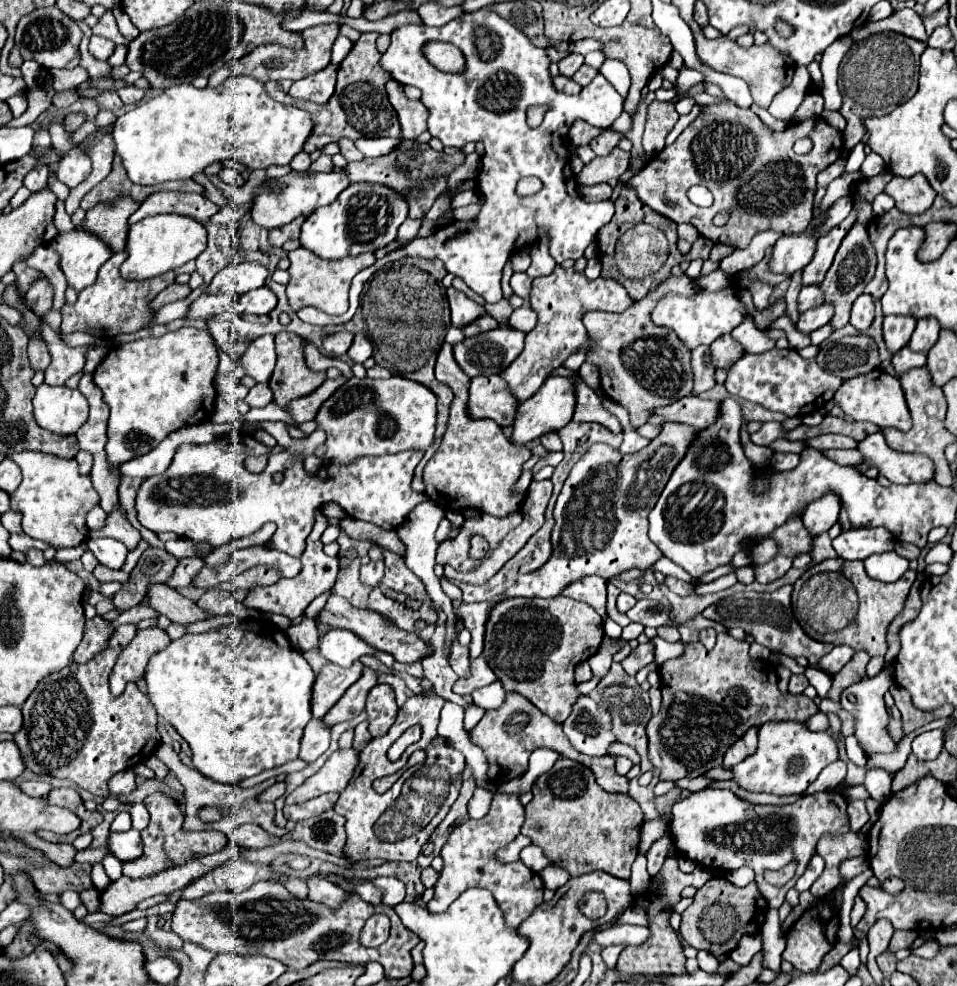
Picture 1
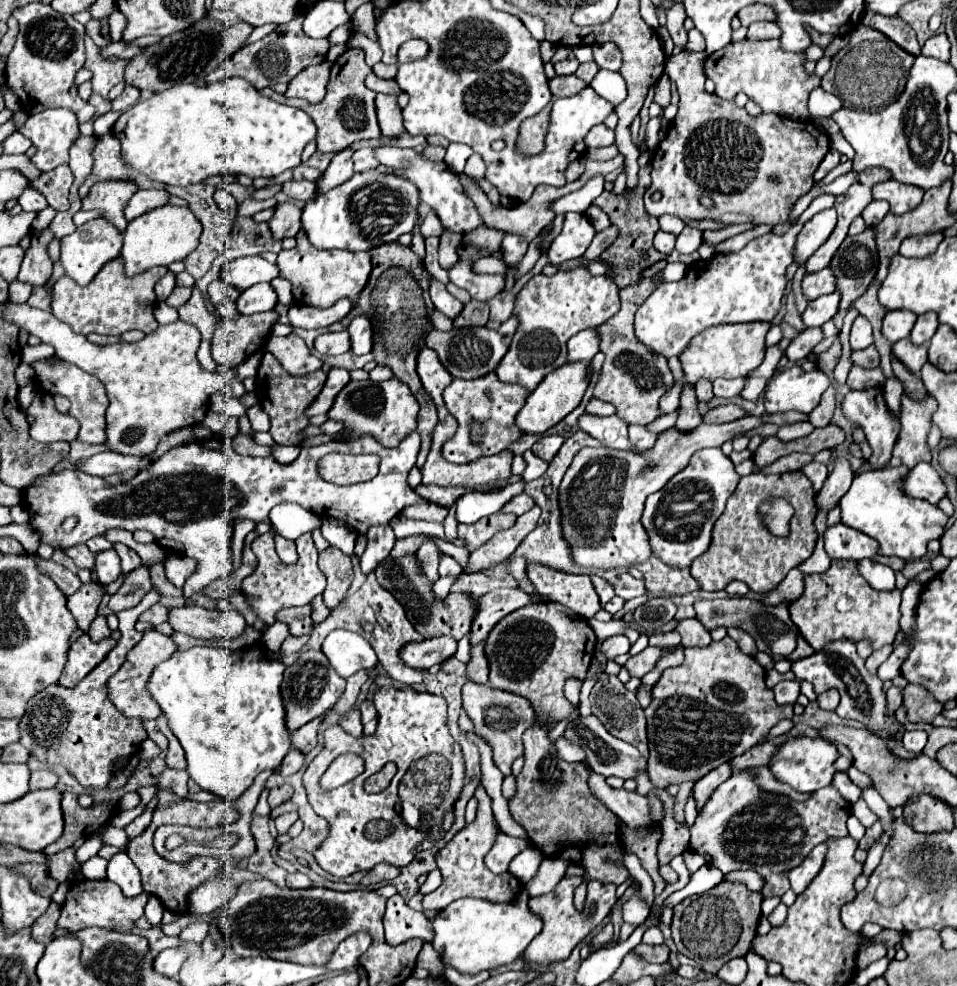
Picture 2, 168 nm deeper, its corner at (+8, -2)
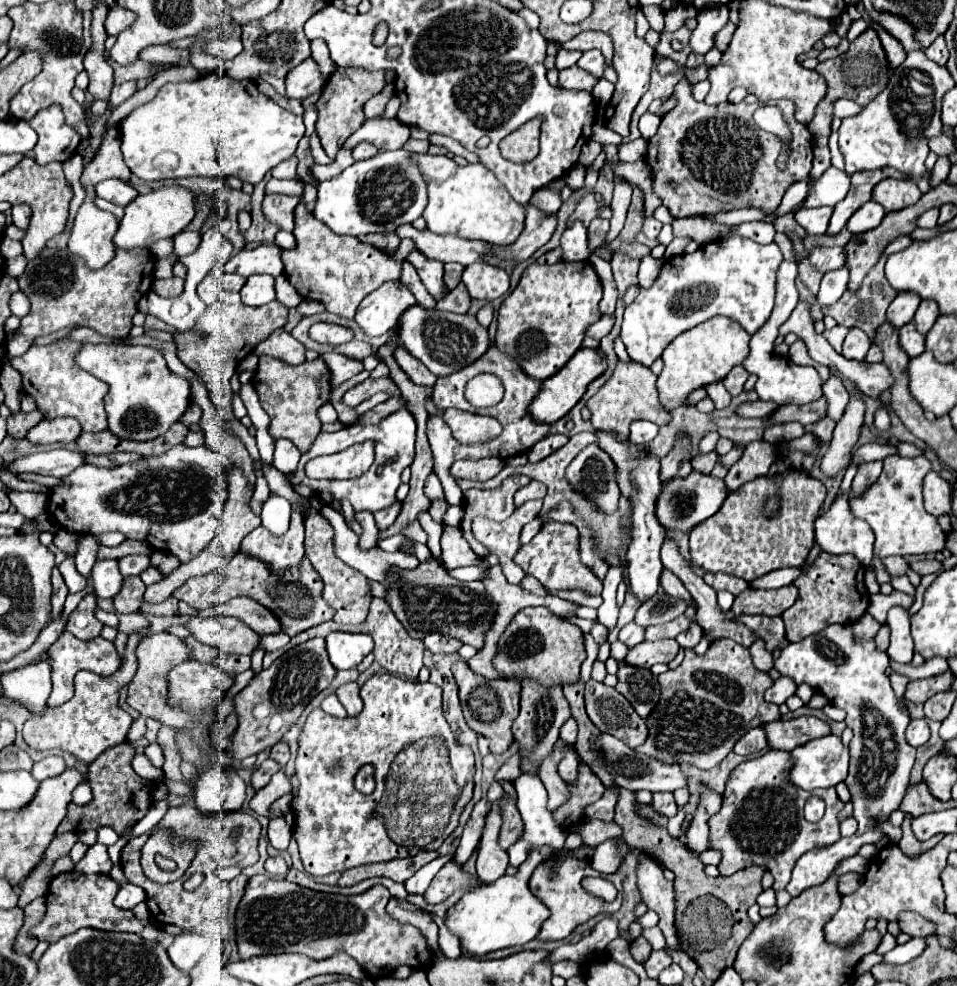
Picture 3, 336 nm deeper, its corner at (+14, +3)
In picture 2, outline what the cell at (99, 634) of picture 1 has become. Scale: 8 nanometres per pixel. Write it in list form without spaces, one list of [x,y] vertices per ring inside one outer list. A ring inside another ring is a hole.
[[[86,633],[80,635],[68,651],[68,661],[58,683],[64,687],[76,687],[78,681],[82,681],[100,661],[104,661],[104,657],[114,649],[114,645],[116,641],[112,637],[94,643]]]

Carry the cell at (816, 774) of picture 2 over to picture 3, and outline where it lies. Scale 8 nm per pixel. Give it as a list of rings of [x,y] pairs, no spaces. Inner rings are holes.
[[[834,734],[794,748],[790,758],[794,762],[788,770],[790,782],[804,790],[836,786],[848,772],[848,748]]]

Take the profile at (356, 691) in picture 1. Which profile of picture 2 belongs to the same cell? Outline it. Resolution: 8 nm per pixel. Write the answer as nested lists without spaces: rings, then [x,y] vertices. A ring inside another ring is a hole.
[[[318,717],[318,719],[306,723],[304,727],[296,729],[296,731],[292,733],[292,747],[294,747],[296,751],[300,751],[300,753],[312,751],[312,749],[316,747],[316,731],[318,731],[318,725],[320,725],[320,723],[322,723],[322,717]]]

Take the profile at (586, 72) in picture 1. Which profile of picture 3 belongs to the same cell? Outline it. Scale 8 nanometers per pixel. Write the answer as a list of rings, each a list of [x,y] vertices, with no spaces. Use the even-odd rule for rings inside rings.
[[[588,50],[588,52],[582,54],[582,58],[578,60],[576,66],[590,72],[596,78],[600,78],[602,70],[604,70],[604,56],[602,56],[600,50]]]

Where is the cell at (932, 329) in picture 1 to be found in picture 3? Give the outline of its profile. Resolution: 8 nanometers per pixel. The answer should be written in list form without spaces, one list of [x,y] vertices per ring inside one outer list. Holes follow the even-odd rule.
[[[922,300],[920,306],[918,306],[918,310],[916,310],[916,316],[914,316],[916,330],[920,334],[926,334],[934,326],[934,322],[936,322],[938,316],[940,316],[938,304],[934,304],[934,300]]]

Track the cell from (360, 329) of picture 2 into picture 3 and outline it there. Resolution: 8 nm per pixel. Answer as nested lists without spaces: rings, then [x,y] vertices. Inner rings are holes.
[[[392,280],[360,302],[354,320],[366,336],[382,336],[412,304],[416,304],[412,292],[400,280]]]

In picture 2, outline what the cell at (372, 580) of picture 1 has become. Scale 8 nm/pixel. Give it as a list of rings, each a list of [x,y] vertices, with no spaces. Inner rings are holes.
[[[374,525],[372,529],[368,529],[366,535],[368,535],[368,545],[366,545],[364,555],[360,557],[364,575],[372,573],[376,569],[376,565],[380,561],[384,561],[384,557],[390,555],[390,551],[396,543],[396,537],[394,537],[394,531],[390,525]]]

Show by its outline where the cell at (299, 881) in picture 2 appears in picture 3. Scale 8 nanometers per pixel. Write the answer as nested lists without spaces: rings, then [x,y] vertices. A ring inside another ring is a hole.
[[[280,856],[266,860],[266,872],[270,872],[270,874],[284,874],[286,868],[288,866],[286,866],[286,862]]]

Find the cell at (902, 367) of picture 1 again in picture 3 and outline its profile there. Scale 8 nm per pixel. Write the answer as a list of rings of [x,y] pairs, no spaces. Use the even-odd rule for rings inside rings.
[[[914,322],[902,326],[898,334],[900,334],[900,346],[910,358],[920,356],[924,352],[924,336],[918,334],[918,330],[914,328]]]

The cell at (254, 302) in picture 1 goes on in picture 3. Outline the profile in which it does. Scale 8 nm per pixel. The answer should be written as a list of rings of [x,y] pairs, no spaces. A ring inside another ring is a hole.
[[[250,276],[244,284],[244,288],[240,290],[242,302],[246,306],[264,306],[268,302],[272,302],[274,296],[274,278],[272,276]]]

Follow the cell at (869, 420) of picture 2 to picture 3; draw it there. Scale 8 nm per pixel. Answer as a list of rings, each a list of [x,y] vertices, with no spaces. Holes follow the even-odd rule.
[[[876,460],[876,462],[864,462],[864,464],[858,464],[858,472],[854,476],[854,482],[852,482],[852,494],[862,494],[882,472],[882,460]]]

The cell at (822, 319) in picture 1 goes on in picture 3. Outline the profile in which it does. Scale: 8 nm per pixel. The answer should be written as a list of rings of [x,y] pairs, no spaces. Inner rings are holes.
[[[842,266],[840,270],[828,272],[828,274],[822,278],[820,290],[818,290],[818,294],[816,294],[816,302],[818,302],[822,308],[836,304],[838,298],[846,292],[846,284],[848,284],[848,268],[846,268],[846,266]]]

